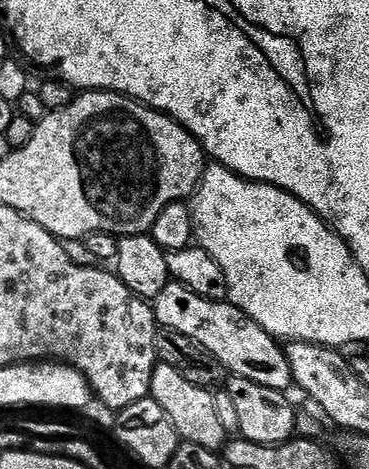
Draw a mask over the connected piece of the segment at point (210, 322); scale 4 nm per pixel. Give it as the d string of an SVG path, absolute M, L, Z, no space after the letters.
M172 281L154 299L153 310L159 327L177 329L177 333L193 337L193 341L209 349L209 353L213 353L213 357L217 357L217 361L221 361L231 375L257 381L257 385L265 385L265 389L277 389L284 393L292 390L295 382L293 369L289 369L289 357L280 340L261 329L257 321L250 319L234 303L205 301L205 297L197 297L197 293L189 293L189 289Z

